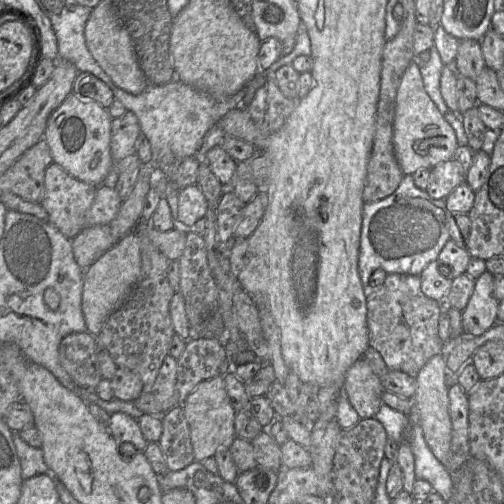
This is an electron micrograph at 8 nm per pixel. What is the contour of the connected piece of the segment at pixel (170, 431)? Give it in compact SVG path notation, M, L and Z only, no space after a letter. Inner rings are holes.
M182 406L161 415L162 434L157 442L169 471L178 471L195 461L190 429Z

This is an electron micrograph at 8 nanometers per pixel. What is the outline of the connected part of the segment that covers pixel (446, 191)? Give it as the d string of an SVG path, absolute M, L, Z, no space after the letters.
M451 159L430 169L430 178L425 191L433 199L446 199L465 180L466 171L459 162Z

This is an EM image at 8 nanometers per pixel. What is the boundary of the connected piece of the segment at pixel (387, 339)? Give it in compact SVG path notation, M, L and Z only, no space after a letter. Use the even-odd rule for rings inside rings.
M387 274L384 283L367 291L367 326L369 345L383 358L389 370L406 373L416 379L422 368L435 355L443 353L439 336L439 319L444 311L443 302L427 297L422 289L419 275Z

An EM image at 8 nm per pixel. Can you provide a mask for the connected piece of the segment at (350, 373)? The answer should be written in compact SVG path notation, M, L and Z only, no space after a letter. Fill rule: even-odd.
M363 358L357 360L346 372L344 389L361 419L375 417L383 404L382 394L385 390L381 380Z

